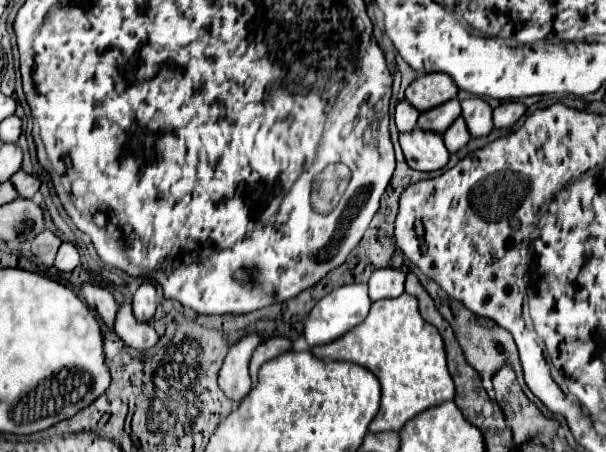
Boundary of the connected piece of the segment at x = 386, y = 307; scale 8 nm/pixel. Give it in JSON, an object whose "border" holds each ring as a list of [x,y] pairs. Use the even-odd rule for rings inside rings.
{"border":[[[403,293],[395,299],[375,301],[371,305],[367,319],[361,325],[357,325],[353,331],[349,331],[347,335],[343,335],[341,339],[337,339],[333,343],[311,347],[311,353],[321,359],[357,363],[377,375],[377,379],[381,381],[381,409],[369,425],[371,433],[401,431],[401,427],[409,419],[419,415],[421,411],[453,399],[453,379],[451,379],[451,375],[447,371],[447,363],[445,363],[445,343],[443,343],[437,327],[427,323],[425,319],[421,319],[417,299],[413,299],[413,295],[407,295],[407,293]]]}

